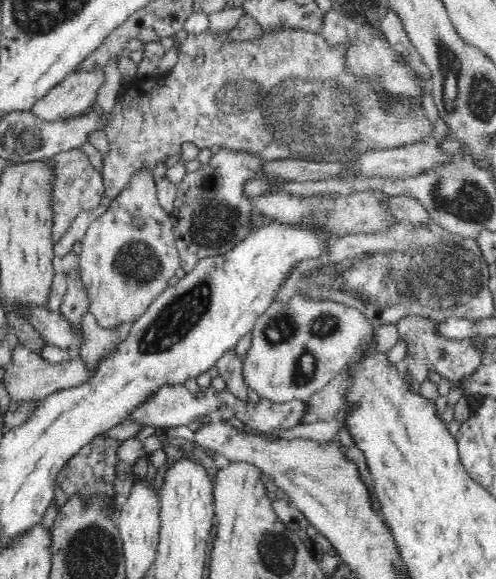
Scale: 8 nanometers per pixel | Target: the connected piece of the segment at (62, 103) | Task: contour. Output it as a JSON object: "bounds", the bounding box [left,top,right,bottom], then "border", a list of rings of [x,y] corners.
{"bounds":[30,69,103,121],"border":[[[103,69],[74,71],[41,96],[30,110],[43,121],[67,120],[93,109],[97,92],[103,84]]]}

